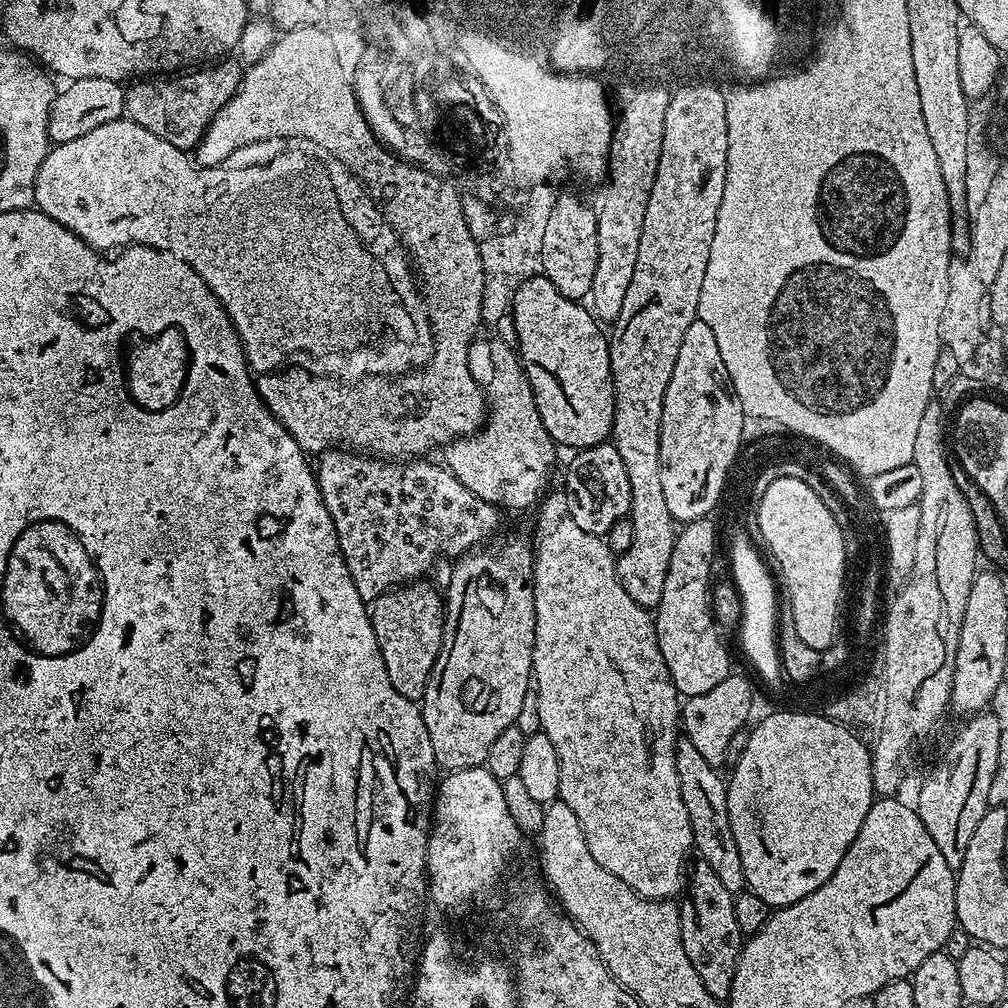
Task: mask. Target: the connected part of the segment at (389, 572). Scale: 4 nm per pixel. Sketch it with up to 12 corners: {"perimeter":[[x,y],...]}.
{"perimeter":[[343,446],[314,471],[366,602],[491,541],[443,463]]}

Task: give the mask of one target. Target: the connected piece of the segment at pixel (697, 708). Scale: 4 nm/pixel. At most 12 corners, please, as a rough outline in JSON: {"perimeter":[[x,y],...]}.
{"perimeter":[[729,674],[682,704],[694,750],[724,764],[752,712],[752,684]]}

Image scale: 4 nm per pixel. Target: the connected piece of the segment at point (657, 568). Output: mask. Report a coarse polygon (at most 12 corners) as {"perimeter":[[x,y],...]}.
{"perimeter":[[723,91],[671,93],[638,260],[608,349],[634,542],[662,602],[678,531],[662,406],[710,262]]}

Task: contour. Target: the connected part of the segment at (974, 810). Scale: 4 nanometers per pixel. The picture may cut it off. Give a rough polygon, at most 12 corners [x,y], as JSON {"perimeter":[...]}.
{"perimeter":[[969,715],[921,782],[922,826],[954,870],[990,807],[1000,720]]}

